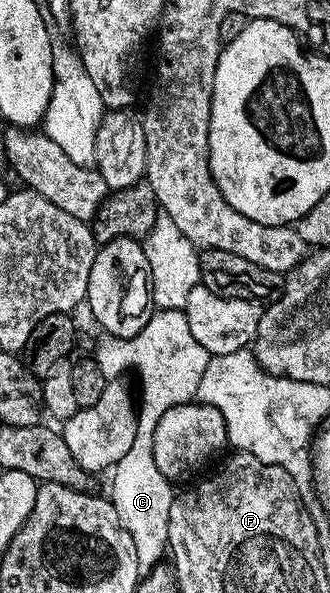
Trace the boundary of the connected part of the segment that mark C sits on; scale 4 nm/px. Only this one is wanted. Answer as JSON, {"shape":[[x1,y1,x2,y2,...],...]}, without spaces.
{"shape":[[158,319,150,320,143,329,136,334,135,337,111,337,103,336,97,342,96,358,101,371,108,379,118,379,123,376,125,369,142,369,149,363,150,357,154,357,159,353,160,356,166,357,166,361,170,366,167,367,166,373,162,373,159,377,150,377,142,385,142,397,140,393,140,404,138,405,138,426,136,427,136,439,132,443,132,447,128,447,128,455,124,455,124,459,120,459,112,470,114,482,110,485,110,493,108,492,108,500,116,507,116,515,120,515,120,523,124,523,124,527,128,531,128,535,132,535,132,543,136,543,136,563,139,570,149,571,156,565,163,564,166,553,166,544,171,542,168,535,168,511,174,502,175,486,164,475,160,475,160,467,156,467,156,455,154,454,154,436,156,435,156,423,160,423,160,415,164,415,164,411,168,411,177,405,185,405,193,402,198,395,200,387,200,375,204,375,204,367,208,367,212,354,204,347,200,347,200,343,196,343,196,339,192,339,192,331,185,327,179,328,178,337,170,337,166,341,166,345,162,345,157,349,154,346,154,340,158,337,162,325]]}

